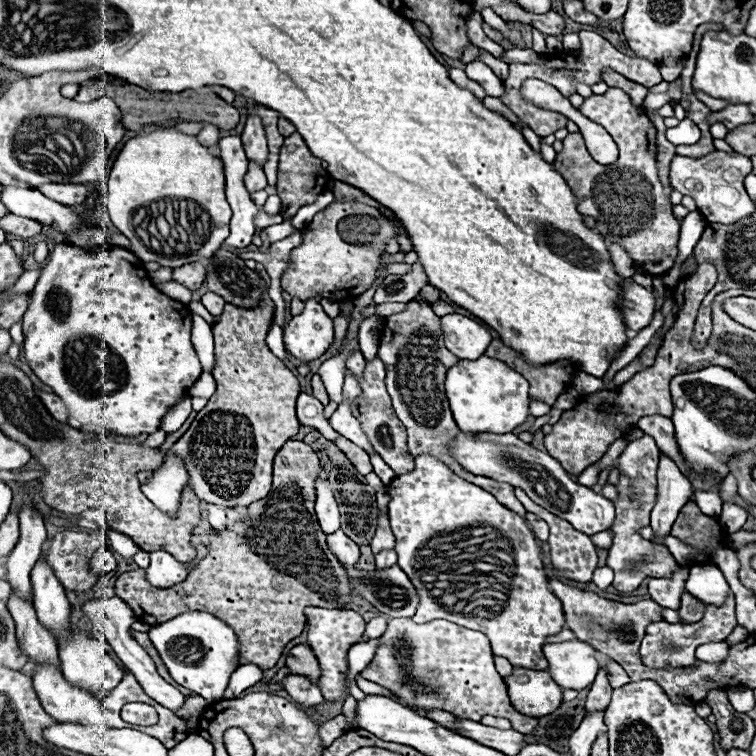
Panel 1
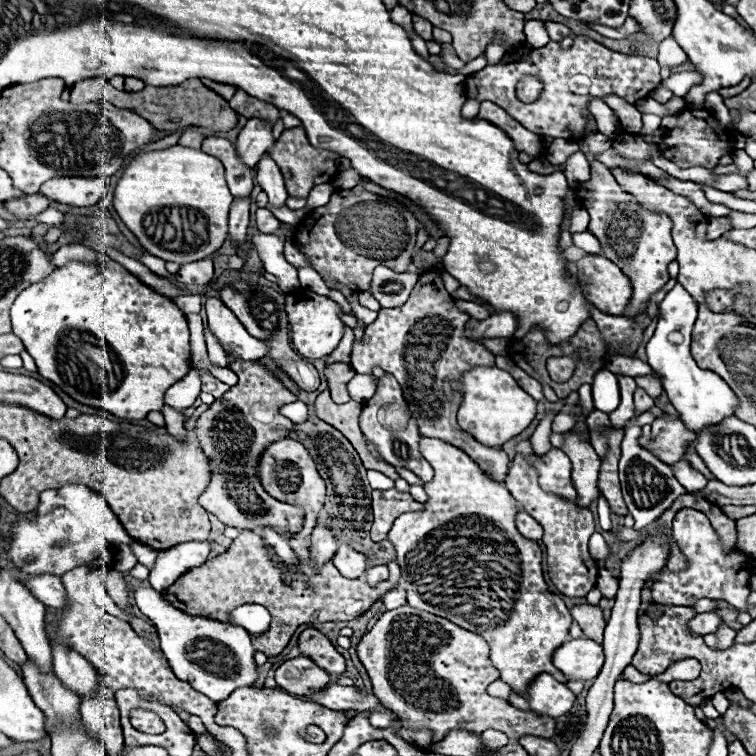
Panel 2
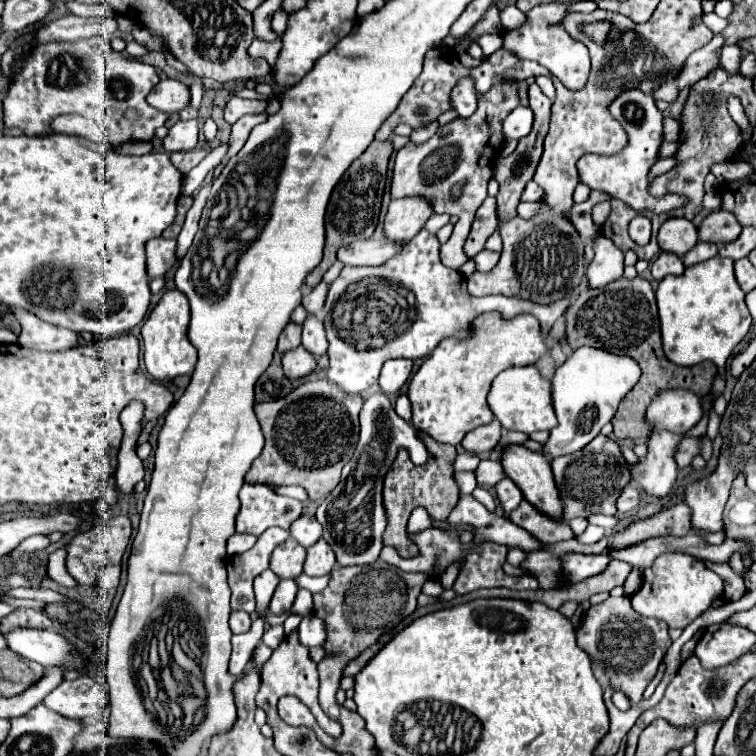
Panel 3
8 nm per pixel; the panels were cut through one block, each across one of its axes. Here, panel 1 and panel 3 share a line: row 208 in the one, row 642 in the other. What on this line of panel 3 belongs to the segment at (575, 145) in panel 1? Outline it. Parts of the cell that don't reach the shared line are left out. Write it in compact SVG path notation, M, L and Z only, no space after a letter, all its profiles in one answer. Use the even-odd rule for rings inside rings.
M610 596L606 602L590 606L584 622L576 630L576 638L578 638L578 646L586 650L592 660L604 664L612 688L624 692L632 704L642 700L646 686L656 676L658 666L668 646L672 644L668 636L668 626L662 620L646 618L638 614L632 608L630 596L622 596L622 598Z

